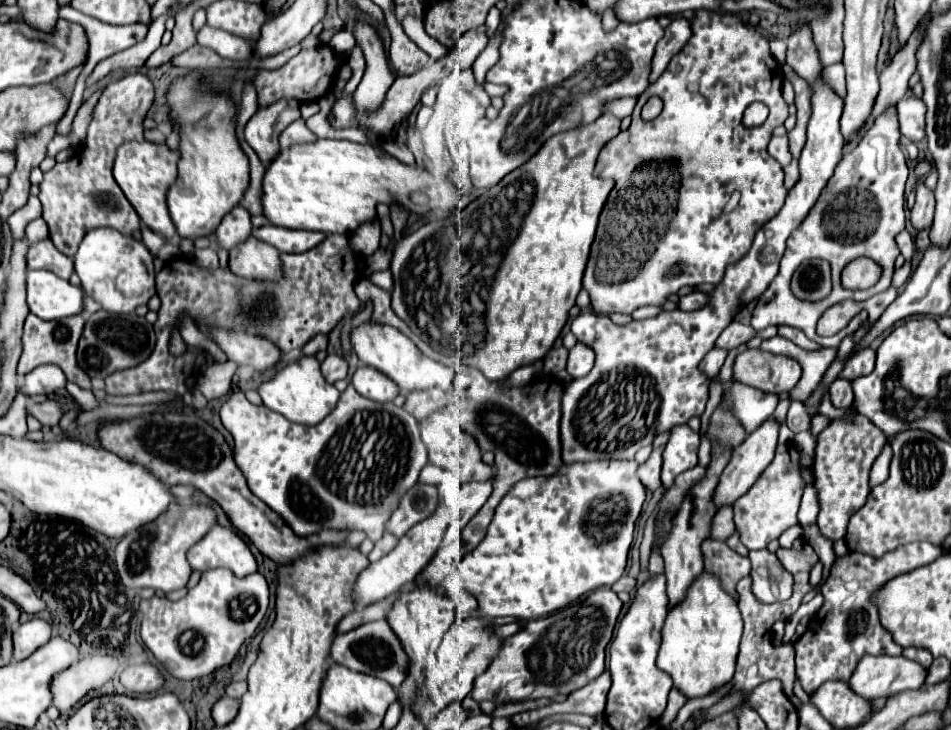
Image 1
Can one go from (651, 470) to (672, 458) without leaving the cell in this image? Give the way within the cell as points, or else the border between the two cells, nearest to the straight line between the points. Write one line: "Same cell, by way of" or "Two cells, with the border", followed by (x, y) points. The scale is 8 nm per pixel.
Two cells, with the border (662, 485), (661, 472), (664, 446)

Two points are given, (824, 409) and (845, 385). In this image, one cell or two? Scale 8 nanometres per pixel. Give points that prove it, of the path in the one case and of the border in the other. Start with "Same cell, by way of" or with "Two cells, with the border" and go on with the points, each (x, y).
Two cells, with the border (827, 387), (831, 397), (831, 402), (833, 403), (833, 406), (835, 406), (835, 408), (847, 409), (853, 406)

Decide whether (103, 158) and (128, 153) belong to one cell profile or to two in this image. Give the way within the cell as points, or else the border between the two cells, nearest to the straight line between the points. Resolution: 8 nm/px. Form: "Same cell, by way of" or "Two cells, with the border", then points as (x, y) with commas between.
Two cells, with the border (143, 226), (137, 211), (127, 200), (125, 193), (112, 175), (112, 169), (117, 150), (124, 143), (132, 141), (142, 142), (144, 139)

